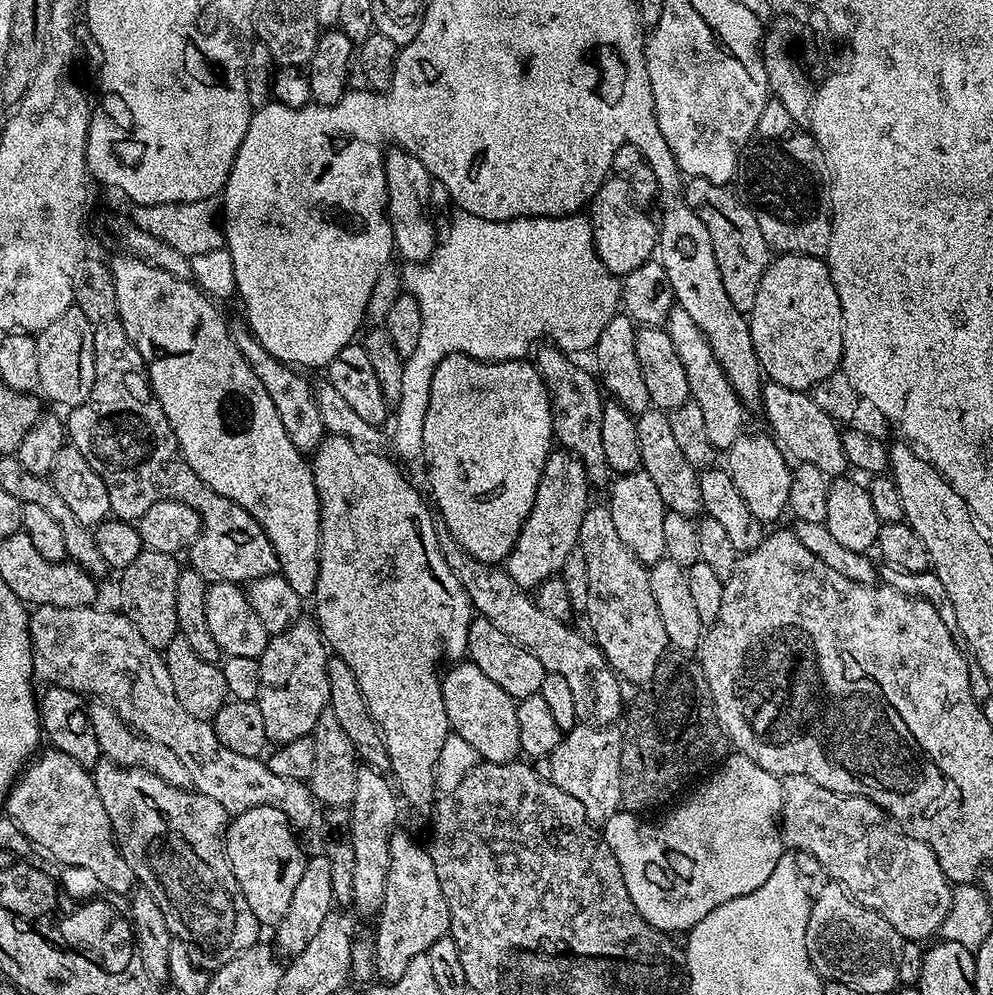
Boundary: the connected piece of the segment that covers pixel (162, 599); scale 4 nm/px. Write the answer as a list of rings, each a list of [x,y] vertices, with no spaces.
[[[145,548],[119,573],[120,576],[120,604],[123,615],[150,642],[150,646],[157,650],[167,648],[168,643],[178,635],[178,610],[174,607],[178,587],[178,574],[182,564],[171,552],[159,552]]]

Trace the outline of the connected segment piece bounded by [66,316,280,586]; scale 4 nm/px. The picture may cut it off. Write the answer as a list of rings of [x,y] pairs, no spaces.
[[[111,316],[105,320],[95,321],[94,324],[94,386],[90,390],[90,398],[86,398],[84,404],[80,404],[77,408],[71,409],[66,416],[66,436],[67,439],[77,448],[82,450],[82,454],[86,458],[86,462],[90,462],[90,466],[94,466],[94,470],[102,478],[102,482],[106,482],[106,494],[110,494],[110,506],[112,507],[111,515],[118,520],[137,521],[142,514],[146,514],[146,510],[150,510],[150,506],[154,506],[154,502],[162,502],[163,500],[177,500],[186,506],[190,506],[190,510],[194,510],[200,519],[200,533],[198,538],[193,542],[192,547],[187,549],[187,563],[198,574],[202,574],[202,578],[207,580],[209,584],[221,584],[222,582],[230,582],[231,584],[247,585],[249,580],[257,580],[263,576],[277,575],[280,563],[276,557],[274,546],[270,542],[270,538],[266,538],[266,534],[262,530],[262,526],[258,526],[258,522],[246,510],[242,510],[242,506],[238,506],[230,498],[226,498],[222,494],[218,494],[218,490],[214,490],[210,486],[206,486],[206,482],[202,482],[202,478],[198,478],[198,474],[194,474],[194,470],[190,466],[190,462],[186,462],[186,458],[180,449],[178,438],[174,434],[174,430],[170,426],[170,422],[166,418],[166,414],[162,410],[162,406],[158,402],[158,398],[152,392],[152,384],[148,381],[148,368],[144,364],[142,354],[138,354],[138,350],[130,342],[130,338],[126,334],[126,330],[122,326],[122,322],[116,317]]]

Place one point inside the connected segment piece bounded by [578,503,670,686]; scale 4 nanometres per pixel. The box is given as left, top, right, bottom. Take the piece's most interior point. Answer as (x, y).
(622, 611)

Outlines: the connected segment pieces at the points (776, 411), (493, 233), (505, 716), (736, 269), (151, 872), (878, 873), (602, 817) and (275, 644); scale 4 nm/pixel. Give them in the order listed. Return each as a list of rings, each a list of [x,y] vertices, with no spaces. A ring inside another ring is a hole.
[[[771,382],[765,383],[762,388],[763,408],[764,416],[772,427],[771,435],[793,461],[818,466],[818,470],[822,470],[829,478],[843,477],[847,473],[844,471],[849,471],[850,465],[842,448],[841,429],[830,418],[830,414],[825,414],[819,406],[814,406],[808,392],[790,390]]]
[[[457,211],[452,216],[450,234],[443,243],[427,260],[405,263],[402,275],[403,291],[418,302],[422,314],[422,334],[414,354],[404,360],[402,396],[394,407],[394,423],[391,425],[392,444],[406,460],[419,461],[424,455],[421,434],[422,426],[426,426],[430,382],[442,358],[460,352],[463,356],[489,362],[522,360],[534,346],[544,341],[569,354],[591,353],[602,330],[606,330],[606,322],[617,316],[622,308],[621,281],[613,272],[606,270],[602,258],[598,258],[592,221],[584,214],[487,220]]]
[[[460,662],[442,676],[444,705],[448,715],[448,727],[453,733],[470,742],[481,761],[489,764],[510,764],[521,755],[518,742],[517,701],[502,686],[497,686],[478,666]]]
[[[691,177],[684,185],[684,200],[698,214],[698,218],[702,218],[702,226],[706,226],[706,231],[710,233],[726,298],[730,298],[734,310],[745,314],[752,312],[762,274],[766,274],[770,263],[770,249],[766,238],[762,238],[758,218],[754,218],[747,204],[731,187],[715,184],[706,178]]]
[[[101,759],[94,775],[98,798],[102,798],[102,806],[106,806],[112,836],[122,858],[126,858],[139,887],[154,894],[154,902],[158,902],[162,909],[170,934],[186,942],[190,958],[194,958],[198,967],[218,969],[230,962],[230,958],[238,958],[242,950],[257,944],[262,926],[250,911],[246,894],[242,894],[238,878],[234,878],[234,870],[224,853],[224,833],[228,830],[230,813],[218,806],[214,798],[195,790],[170,786],[158,778],[158,774],[145,768],[122,768],[110,760]]]
[[[802,774],[783,777],[782,783],[784,785],[782,835],[791,847],[793,844],[793,849],[814,854],[814,858],[818,858],[818,862],[822,862],[822,866],[828,871],[829,881],[841,884],[848,891],[849,896],[856,899],[861,906],[872,912],[877,912],[882,918],[886,918],[886,922],[890,922],[890,926],[894,926],[894,930],[898,930],[898,934],[905,940],[924,942],[927,936],[932,936],[935,932],[937,935],[943,929],[946,918],[952,909],[953,885],[946,878],[942,866],[938,866],[938,858],[934,858],[934,850],[930,850],[930,846],[926,842],[908,835],[903,828],[894,823],[887,812],[882,811],[874,801],[867,800],[865,796],[847,796],[846,794],[838,794],[834,790],[826,790],[826,786],[818,786],[818,782],[814,782],[814,778],[806,778]]]
[[[577,723],[575,728],[563,733],[560,744],[547,757],[550,762],[550,779],[566,794],[578,798],[586,810],[588,819],[600,826],[604,821],[621,811],[620,807],[620,759],[622,758],[622,736],[615,727],[595,728],[592,724]]]
[[[298,619],[282,634],[269,636],[266,650],[262,650],[259,659],[262,686],[254,702],[262,710],[262,726],[266,726],[266,734],[273,745],[312,735],[318,718],[328,708],[329,659],[330,649],[315,619]]]

